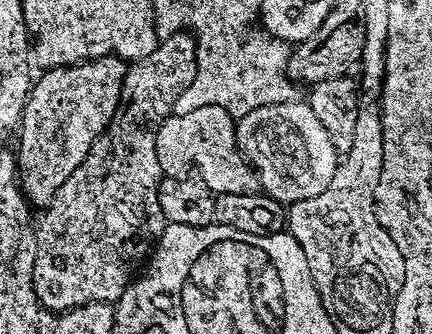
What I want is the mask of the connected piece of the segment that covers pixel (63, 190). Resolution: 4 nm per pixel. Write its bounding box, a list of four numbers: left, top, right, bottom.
[33,31,197,314]

